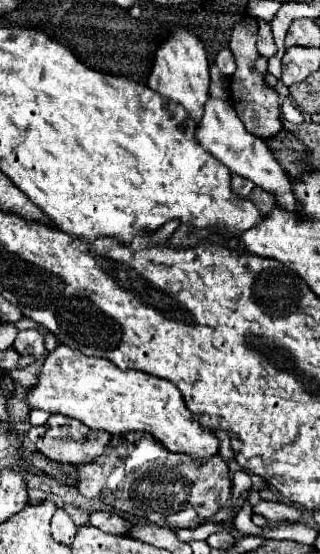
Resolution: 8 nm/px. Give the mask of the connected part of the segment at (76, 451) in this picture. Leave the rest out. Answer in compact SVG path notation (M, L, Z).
M54 414L48 418L44 426L32 426L28 430L28 438L36 444L36 448L52 460L70 462L70 464L86 464L98 458L104 452L104 446L110 440L110 434L104 430L90 430L82 426L82 422L74 422L74 418L62 418L62 414Z

